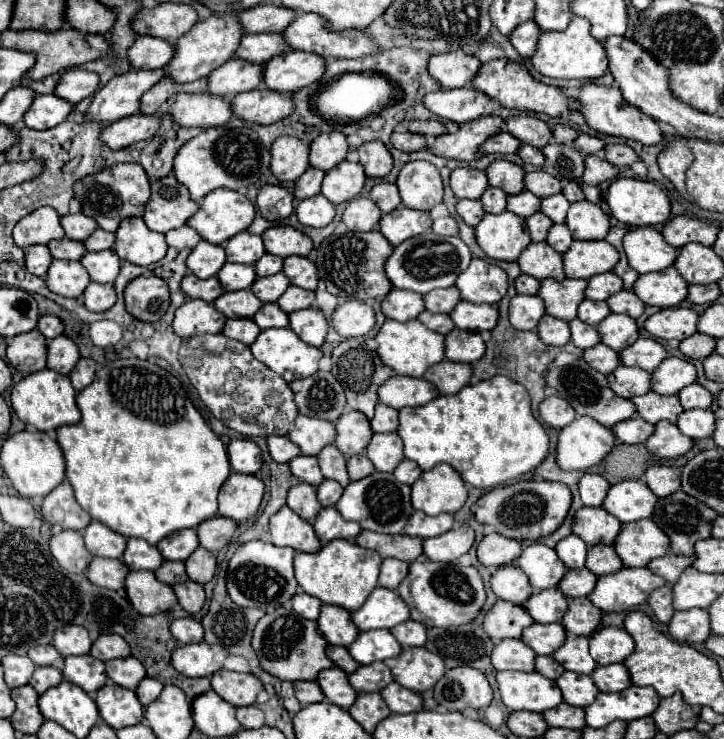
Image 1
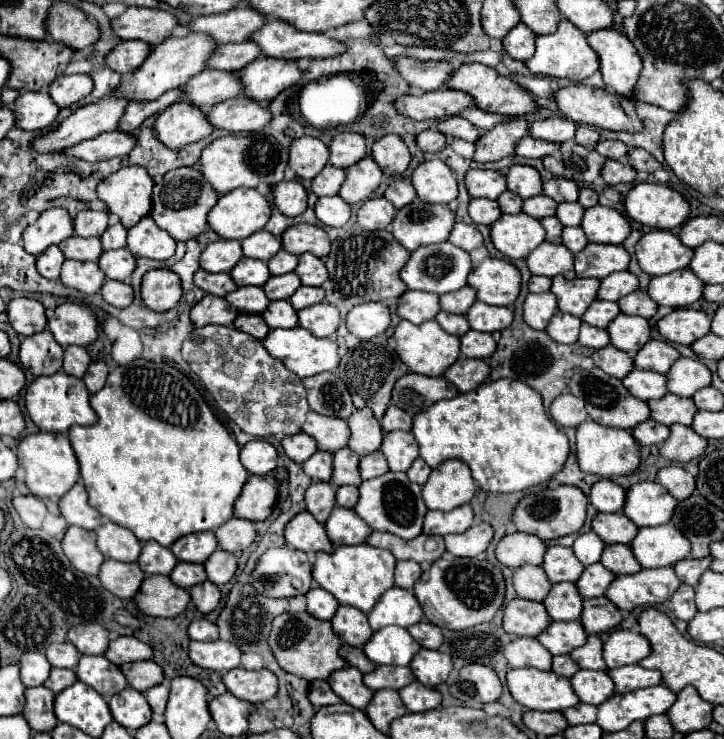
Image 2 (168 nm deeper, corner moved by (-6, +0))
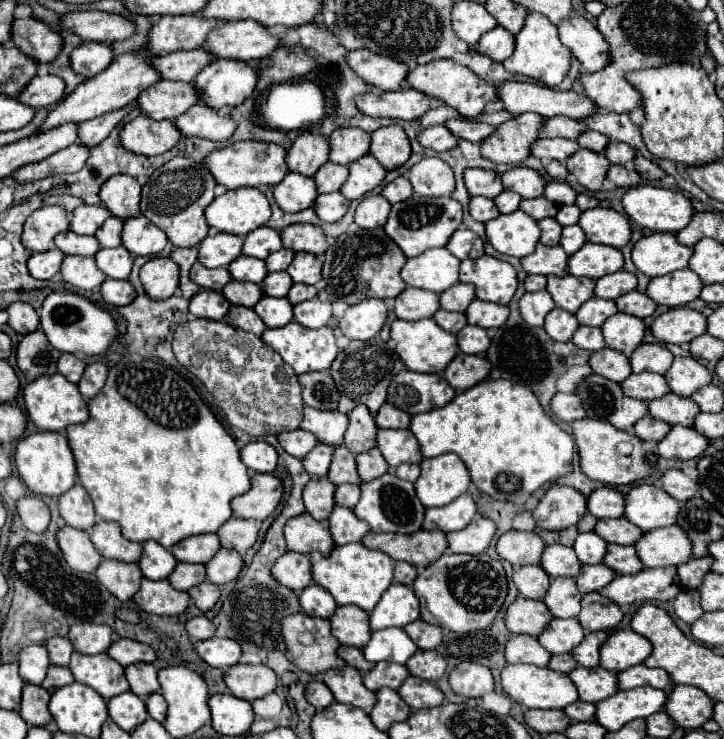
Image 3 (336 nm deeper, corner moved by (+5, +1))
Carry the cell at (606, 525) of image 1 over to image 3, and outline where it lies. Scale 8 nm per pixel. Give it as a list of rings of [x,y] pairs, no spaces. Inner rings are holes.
[[[626,517],[600,519],[594,531],[600,537],[604,537],[608,543],[618,543],[618,545],[634,545],[644,535],[644,531],[636,525],[632,525]]]

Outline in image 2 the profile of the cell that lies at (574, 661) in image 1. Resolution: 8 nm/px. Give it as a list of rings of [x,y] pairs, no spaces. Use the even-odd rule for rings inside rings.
[[[589,634],[587,642],[579,648],[575,648],[569,656],[579,664],[579,668],[587,668],[587,670],[605,670],[607,668],[605,660],[601,656],[601,640],[595,634]]]

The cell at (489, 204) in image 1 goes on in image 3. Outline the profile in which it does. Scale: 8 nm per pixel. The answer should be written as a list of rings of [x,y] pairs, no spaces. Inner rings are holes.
[[[502,191],[494,199],[496,207],[500,209],[500,213],[512,213],[512,211],[516,211],[518,205],[520,205],[520,201],[522,201],[522,197],[518,193],[514,193],[514,191]]]

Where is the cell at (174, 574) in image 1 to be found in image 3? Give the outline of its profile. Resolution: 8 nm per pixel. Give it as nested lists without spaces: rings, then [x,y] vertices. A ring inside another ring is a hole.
[[[178,563],[172,577],[168,577],[172,585],[178,585],[178,591],[188,591],[190,587],[186,585],[200,585],[206,581],[206,567],[204,565],[194,565],[194,563]]]

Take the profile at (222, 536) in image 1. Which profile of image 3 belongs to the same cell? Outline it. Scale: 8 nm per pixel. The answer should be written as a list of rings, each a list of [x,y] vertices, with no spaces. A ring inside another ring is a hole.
[[[230,519],[228,523],[222,525],[218,531],[220,543],[226,549],[236,549],[238,553],[248,551],[256,539],[258,539],[258,523],[250,519]]]

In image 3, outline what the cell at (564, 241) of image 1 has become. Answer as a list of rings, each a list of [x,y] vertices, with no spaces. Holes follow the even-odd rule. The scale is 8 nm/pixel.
[[[580,225],[564,227],[564,231],[562,231],[562,239],[560,239],[560,245],[564,247],[564,251],[566,251],[568,255],[574,255],[584,243],[586,243],[586,235],[584,235],[584,231],[580,229]]]

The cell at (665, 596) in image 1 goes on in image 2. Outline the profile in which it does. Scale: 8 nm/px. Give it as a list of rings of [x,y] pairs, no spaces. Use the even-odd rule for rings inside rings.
[[[681,584],[679,590],[669,598],[669,602],[671,602],[671,610],[673,610],[673,614],[675,614],[679,620],[689,622],[689,620],[695,616],[697,608],[695,608],[693,596],[695,596],[693,588]]]

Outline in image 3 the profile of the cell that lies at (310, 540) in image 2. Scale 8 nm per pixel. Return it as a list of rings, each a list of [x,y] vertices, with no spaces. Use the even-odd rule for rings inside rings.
[[[308,513],[290,519],[284,527],[284,535],[290,551],[320,551],[322,555],[328,555],[334,549],[332,535],[328,533],[328,521],[316,521]]]

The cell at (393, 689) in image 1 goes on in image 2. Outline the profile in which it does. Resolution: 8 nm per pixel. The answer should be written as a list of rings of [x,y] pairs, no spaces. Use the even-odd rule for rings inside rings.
[[[413,680],[409,686],[399,690],[399,696],[407,712],[425,712],[441,706],[441,694],[435,688],[427,688],[421,682]]]

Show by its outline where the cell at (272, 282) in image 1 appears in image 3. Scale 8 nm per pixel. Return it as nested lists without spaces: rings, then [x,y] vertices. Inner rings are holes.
[[[280,271],[280,273],[270,273],[262,283],[262,293],[264,295],[270,295],[270,297],[286,297],[288,289],[292,287],[292,279],[288,277],[286,271]]]

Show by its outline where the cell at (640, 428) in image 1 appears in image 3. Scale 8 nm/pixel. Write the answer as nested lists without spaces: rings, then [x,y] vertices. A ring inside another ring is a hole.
[[[644,415],[634,425],[634,435],[638,435],[642,441],[662,441],[670,431],[670,425],[664,421],[654,419],[652,415]]]

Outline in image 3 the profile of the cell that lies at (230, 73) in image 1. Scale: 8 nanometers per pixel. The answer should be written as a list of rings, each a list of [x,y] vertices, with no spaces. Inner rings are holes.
[[[162,79],[150,85],[148,89],[144,89],[138,95],[136,105],[146,117],[154,121],[162,121],[162,119],[174,121],[178,115],[186,113],[198,101],[200,101],[198,89],[192,83]]]

